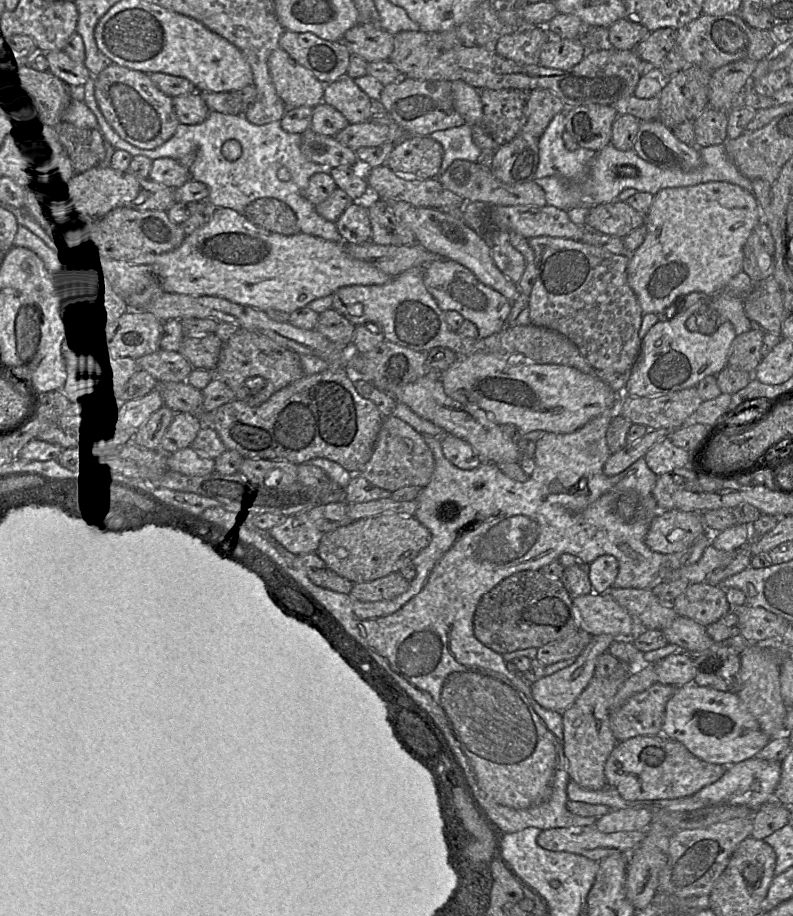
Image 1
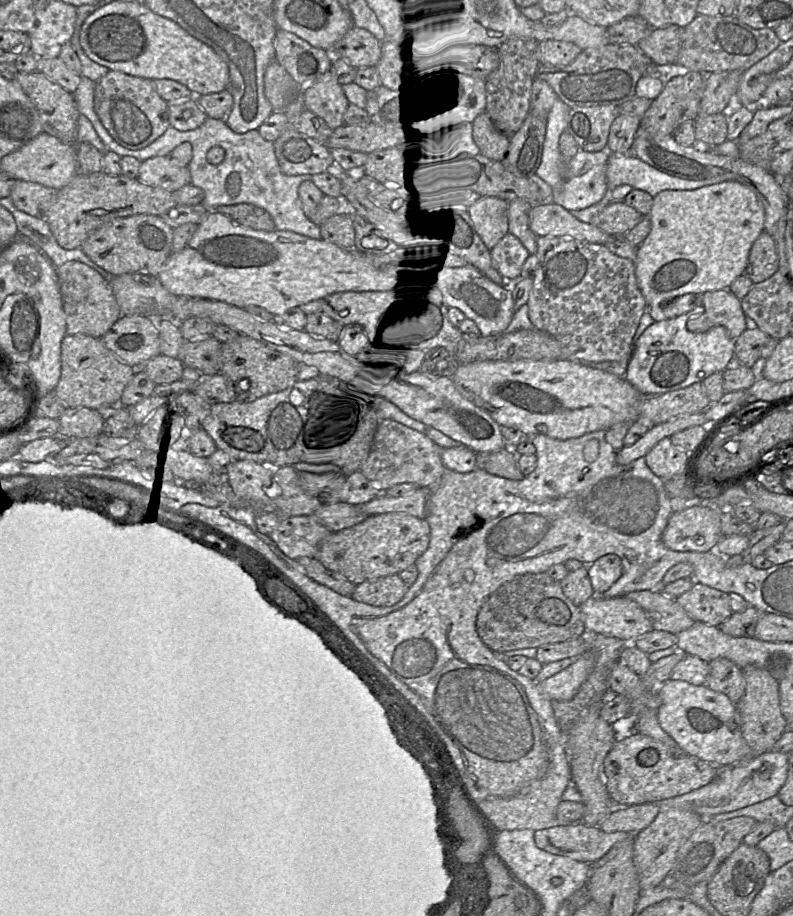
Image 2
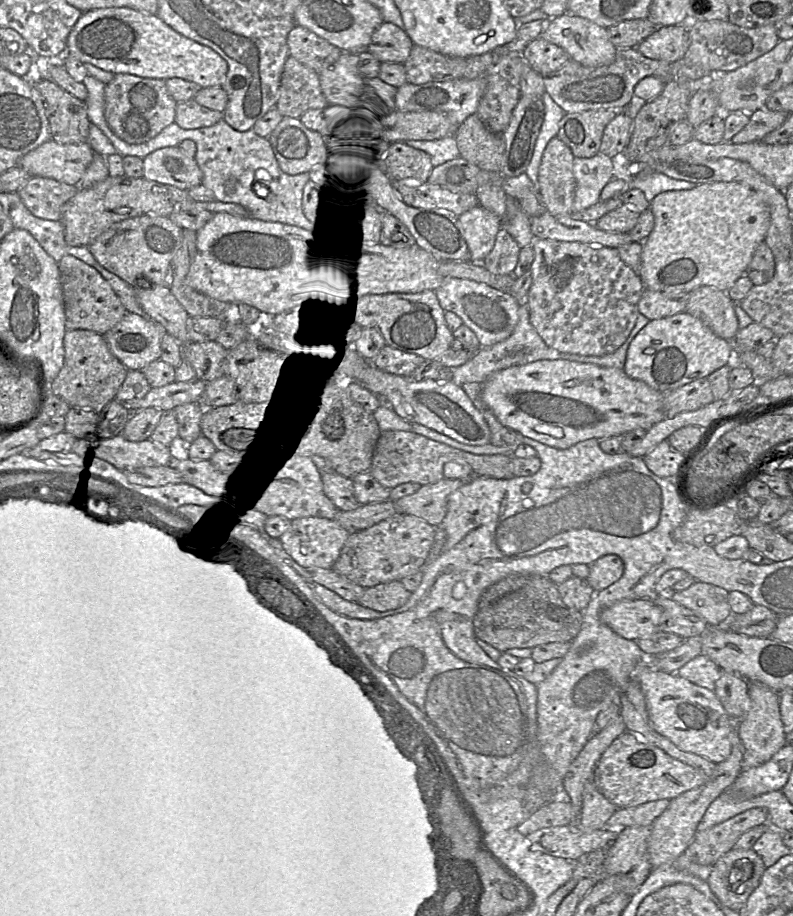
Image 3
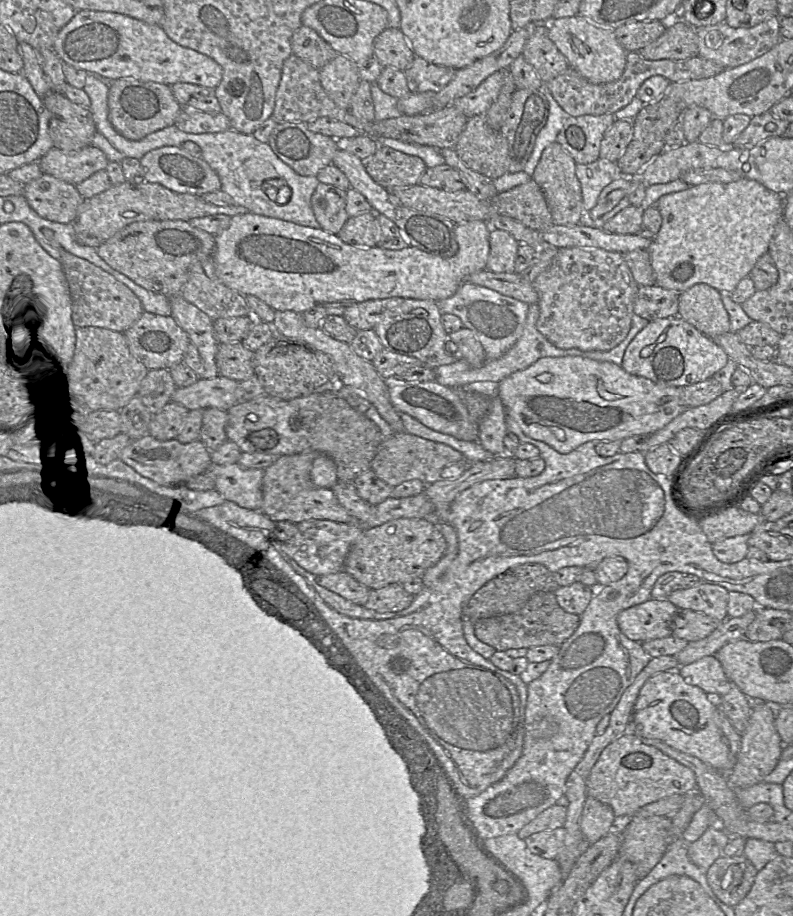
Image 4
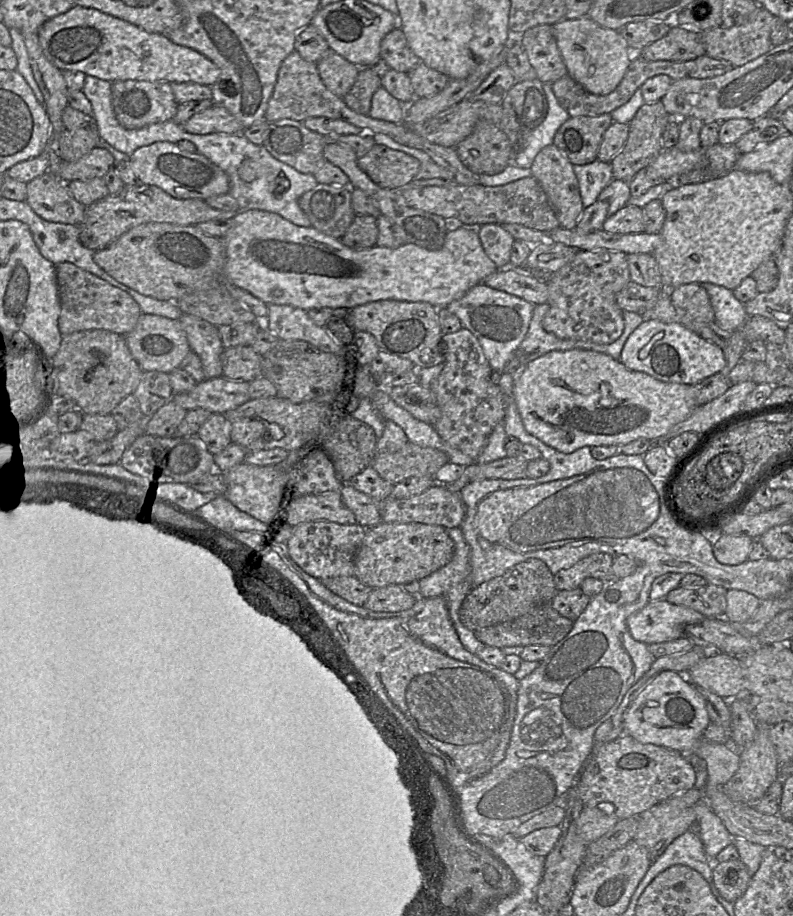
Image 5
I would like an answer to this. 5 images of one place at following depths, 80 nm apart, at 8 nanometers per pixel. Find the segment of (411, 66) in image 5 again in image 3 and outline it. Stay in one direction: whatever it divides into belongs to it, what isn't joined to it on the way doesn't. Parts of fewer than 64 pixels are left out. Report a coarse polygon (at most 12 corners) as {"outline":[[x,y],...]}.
{"outline":[[382,22],[368,51],[381,63],[404,64],[413,45],[403,29]]}

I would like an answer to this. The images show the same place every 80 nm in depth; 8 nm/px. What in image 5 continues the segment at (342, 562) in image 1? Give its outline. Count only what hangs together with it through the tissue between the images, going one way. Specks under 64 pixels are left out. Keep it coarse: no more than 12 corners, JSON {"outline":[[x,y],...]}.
{"outline":[[446,528],[368,529],[354,576],[370,588],[420,581],[448,564]]}

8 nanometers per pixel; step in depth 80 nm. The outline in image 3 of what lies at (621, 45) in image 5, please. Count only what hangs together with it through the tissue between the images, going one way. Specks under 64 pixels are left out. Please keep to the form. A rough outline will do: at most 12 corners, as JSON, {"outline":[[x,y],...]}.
{"outline":[[568,12],[539,37],[588,67],[609,65],[607,28]]}

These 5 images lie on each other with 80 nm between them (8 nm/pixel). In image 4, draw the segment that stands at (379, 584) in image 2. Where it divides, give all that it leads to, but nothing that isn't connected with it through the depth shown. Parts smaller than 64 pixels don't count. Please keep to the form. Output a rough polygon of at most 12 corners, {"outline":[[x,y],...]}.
{"outline":[[398,583],[371,590],[363,605],[399,612],[414,596]]}

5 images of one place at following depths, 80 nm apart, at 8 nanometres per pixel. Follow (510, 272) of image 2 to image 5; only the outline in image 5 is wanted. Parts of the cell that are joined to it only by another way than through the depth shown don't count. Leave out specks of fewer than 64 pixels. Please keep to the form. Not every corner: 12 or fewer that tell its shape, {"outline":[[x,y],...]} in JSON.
{"outline":[[501,225],[478,228],[498,270],[510,266],[514,237]]}

